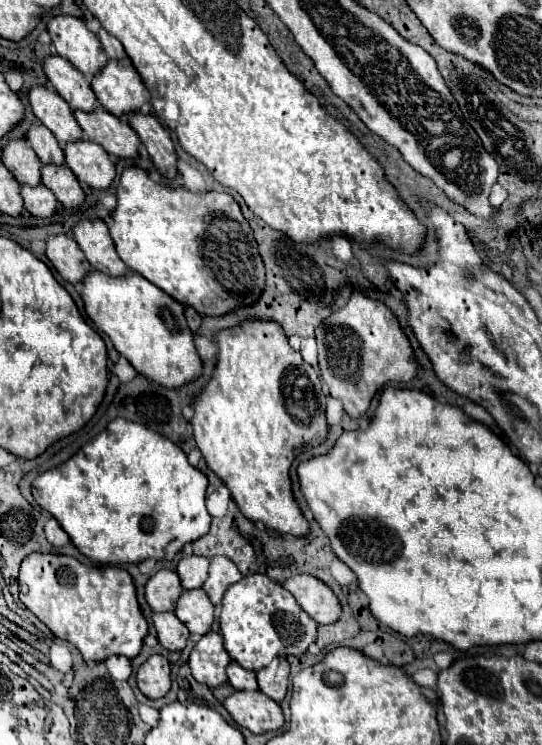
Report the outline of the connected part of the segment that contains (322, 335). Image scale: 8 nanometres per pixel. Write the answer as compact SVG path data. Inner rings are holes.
M352 291L348 303L334 311L330 317L326 317L318 329L316 329L316 343L318 343L318 365L322 379L326 381L330 395L334 399L340 399L344 405L344 411L350 417L360 417L370 407L370 401L374 393L388 381L410 381L416 375L416 359L412 345L404 331L400 329L398 319L390 313L388 307L384 307L380 301L374 301L366 297L362 291Z

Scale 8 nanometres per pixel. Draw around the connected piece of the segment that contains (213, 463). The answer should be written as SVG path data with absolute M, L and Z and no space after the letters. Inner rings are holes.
M246 319L242 325L238 327L232 327L232 329L222 329L218 333L214 333L214 339L216 339L216 345L218 345L218 359L216 359L216 367L212 371L212 377L210 381L206 383L206 387L196 395L194 403L192 403L192 409L194 409L194 417L190 421L192 425L192 431L194 431L194 439L196 439L196 445L198 449L202 451L202 457L206 459L208 467L226 483L226 487L230 489L232 493L232 499L236 501L236 505L240 507L240 511L244 513L244 517L248 517L250 521L260 521L264 523L266 527L278 531L278 533L290 533L290 535L300 535L302 533L308 533L308 521L302 517L300 509L298 509L298 503L294 501L294 495L292 495L292 489L290 489L290 475L288 475L288 469L290 469L290 463L294 459L294 449L300 447L300 445L316 445L318 441L322 443L326 433L328 433L328 423L326 423L326 395L322 393L322 383L318 379L318 373L314 371L314 367L310 363L306 363L302 359L302 355L298 351L294 351L288 343L288 337L284 333L284 329L280 327L280 323L276 321L266 321L266 319Z

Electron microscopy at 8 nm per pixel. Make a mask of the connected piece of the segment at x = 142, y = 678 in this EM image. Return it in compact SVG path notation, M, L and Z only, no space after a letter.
M164 655L148 657L136 673L138 689L150 697L160 699L170 691L170 663Z

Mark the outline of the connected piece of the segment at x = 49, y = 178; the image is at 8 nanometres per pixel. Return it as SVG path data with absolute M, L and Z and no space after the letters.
M48 163L42 167L42 183L52 189L64 207L78 207L84 201L84 191L76 175L66 165Z

